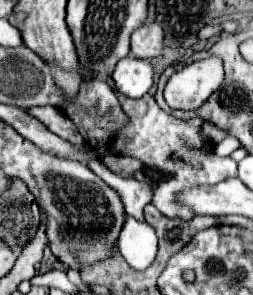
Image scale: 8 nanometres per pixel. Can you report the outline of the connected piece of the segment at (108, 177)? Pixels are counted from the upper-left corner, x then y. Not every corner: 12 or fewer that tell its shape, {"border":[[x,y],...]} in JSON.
{"border":[[100,159],[88,167],[118,189],[128,215],[144,221],[142,209],[152,201],[150,183],[122,179]]}

